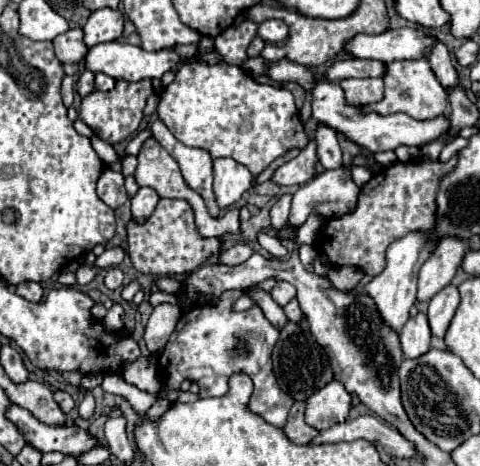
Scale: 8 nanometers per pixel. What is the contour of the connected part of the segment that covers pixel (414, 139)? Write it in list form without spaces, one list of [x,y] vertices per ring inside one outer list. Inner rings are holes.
[[[319,79],[313,87],[313,99],[311,99],[311,109],[313,109],[313,119],[329,125],[331,129],[337,129],[341,133],[345,133],[349,139],[353,139],[355,143],[359,143],[363,149],[367,149],[369,153],[379,153],[379,151],[395,151],[399,145],[427,145],[431,141],[437,141],[439,137],[447,135],[451,131],[451,121],[443,115],[429,119],[429,121],[417,121],[405,113],[393,113],[393,115],[377,115],[377,113],[369,113],[363,115],[359,107],[349,107],[345,105],[345,97],[343,97],[343,89],[337,83]]]

